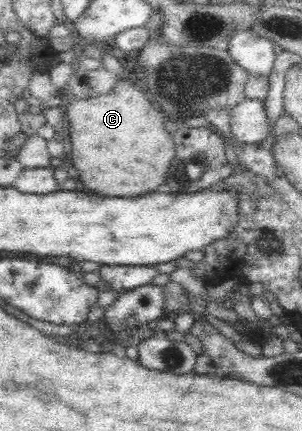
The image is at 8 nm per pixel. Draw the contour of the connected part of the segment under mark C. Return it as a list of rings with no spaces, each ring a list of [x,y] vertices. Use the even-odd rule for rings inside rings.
[[[131,75],[117,79],[116,84],[113,85],[109,93],[80,100],[71,99],[69,105],[65,107],[65,119],[69,123],[69,127],[66,130],[67,132],[69,131],[69,139],[71,140],[71,161],[73,167],[79,172],[79,180],[76,185],[82,189],[105,197],[139,197],[145,193],[155,192],[161,186],[161,183],[167,179],[168,167],[175,159],[176,153],[172,135],[165,130],[167,118],[148,100],[144,88]]]

